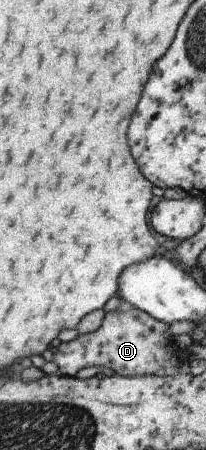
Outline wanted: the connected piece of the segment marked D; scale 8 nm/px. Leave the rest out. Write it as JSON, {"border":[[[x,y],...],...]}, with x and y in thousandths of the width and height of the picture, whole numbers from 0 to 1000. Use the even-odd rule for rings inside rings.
{"border":[[[587,673],[583,687],[510,696],[490,724],[447,740],[383,744],[335,760],[301,760],[277,782],[233,793],[286,818],[301,836],[364,836],[408,816],[500,813],[539,818],[558,833],[689,838],[694,833],[840,836],[874,829],[869,809],[898,802],[898,780],[811,771],[850,747],[820,744],[806,716],[767,713],[728,698],[626,673]]]}

